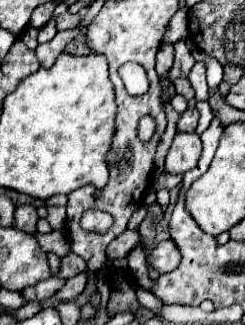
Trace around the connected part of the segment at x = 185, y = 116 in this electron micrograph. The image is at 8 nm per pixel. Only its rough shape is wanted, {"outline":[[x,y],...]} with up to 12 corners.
{"outline":[[187,110],[177,124],[179,132],[195,132],[199,112]]}

